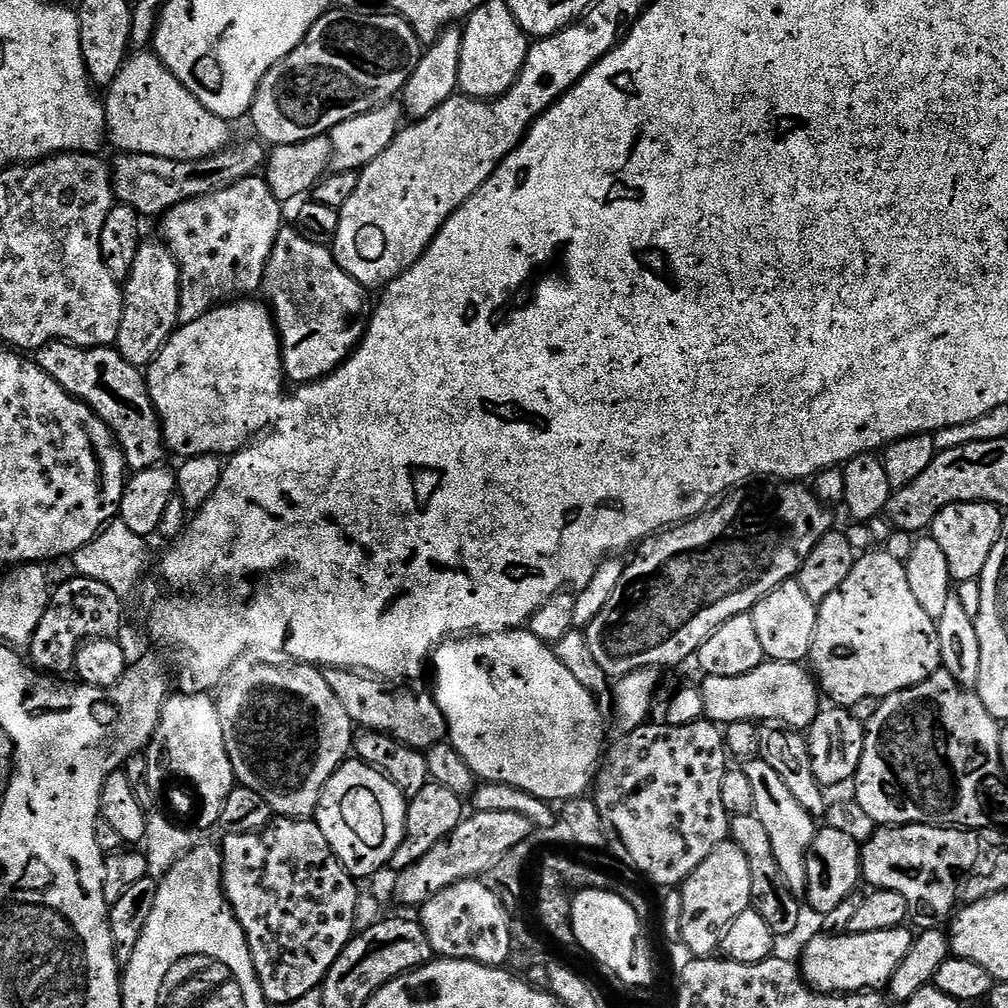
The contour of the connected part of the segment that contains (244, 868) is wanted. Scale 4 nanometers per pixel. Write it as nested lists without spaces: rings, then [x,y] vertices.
[[[276,818],[261,832],[225,835],[223,839],[224,897],[246,934],[265,1000],[269,1005],[282,1006],[317,991],[338,954],[342,954],[357,931],[356,907],[362,895],[361,889],[356,889],[357,881],[342,866],[334,850],[330,850],[326,834],[312,818]]]

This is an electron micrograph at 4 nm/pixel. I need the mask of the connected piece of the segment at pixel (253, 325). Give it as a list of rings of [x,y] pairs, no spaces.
[[[240,298],[235,302],[225,302],[218,308],[210,309],[206,314],[202,314],[202,318],[198,318],[198,322],[180,324],[147,369],[146,379],[148,381],[148,397],[156,407],[156,413],[160,415],[160,426],[164,430],[164,443],[171,451],[173,448],[180,458],[210,455],[228,458],[239,452],[253,438],[259,437],[265,430],[271,429],[277,423],[276,415],[284,408],[286,377],[280,353],[280,335],[276,332],[276,321],[273,320],[267,303],[260,301],[259,304],[256,298]]]

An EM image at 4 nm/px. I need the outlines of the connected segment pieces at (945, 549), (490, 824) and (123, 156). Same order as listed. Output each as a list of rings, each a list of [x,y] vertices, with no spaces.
[[[982,502],[951,504],[938,513],[930,535],[934,542],[938,542],[942,554],[946,554],[953,581],[980,579],[986,558],[990,558],[990,550],[994,550],[994,542],[998,542],[1005,518],[1005,513],[997,505]]]
[[[473,811],[467,818],[461,820],[458,827],[448,835],[430,854],[426,854],[413,868],[403,869],[396,880],[396,896],[404,904],[423,906],[433,892],[446,890],[459,880],[471,880],[488,871],[518,842],[532,840],[534,827],[530,818],[520,813],[484,813]]]
[[[251,139],[245,144],[226,147],[218,154],[201,160],[175,160],[158,158],[154,154],[120,152],[117,160],[113,159],[110,164],[112,195],[123,207],[133,208],[142,218],[163,217],[164,213],[183,200],[193,200],[224,190],[242,178],[257,175],[266,163],[266,148],[259,139]]]

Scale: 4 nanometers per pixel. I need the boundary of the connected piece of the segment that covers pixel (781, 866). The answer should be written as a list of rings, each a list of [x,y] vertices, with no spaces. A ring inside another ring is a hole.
[[[759,758],[743,761],[742,767],[746,778],[750,778],[750,787],[754,789],[754,814],[766,834],[770,838],[770,846],[774,846],[774,858],[778,862],[778,870],[782,870],[782,878],[786,878],[786,886],[794,893],[803,893],[806,889],[806,870],[808,869],[808,847],[818,831],[817,821],[790,794],[786,782],[770,767],[770,762]]]

